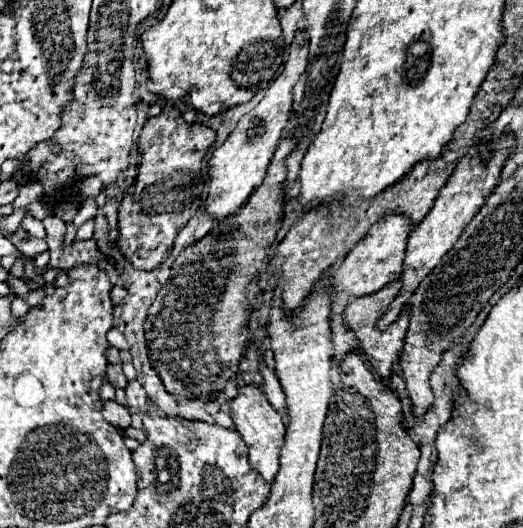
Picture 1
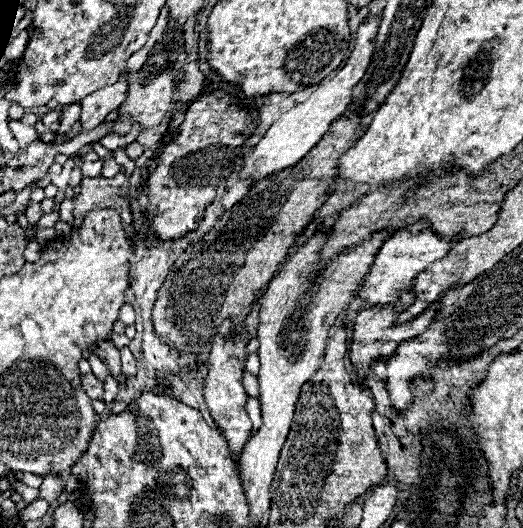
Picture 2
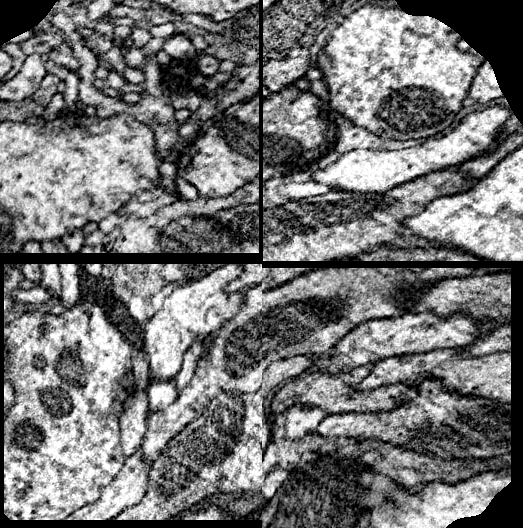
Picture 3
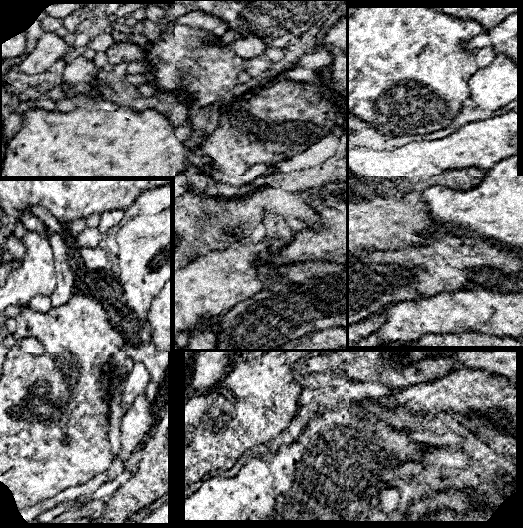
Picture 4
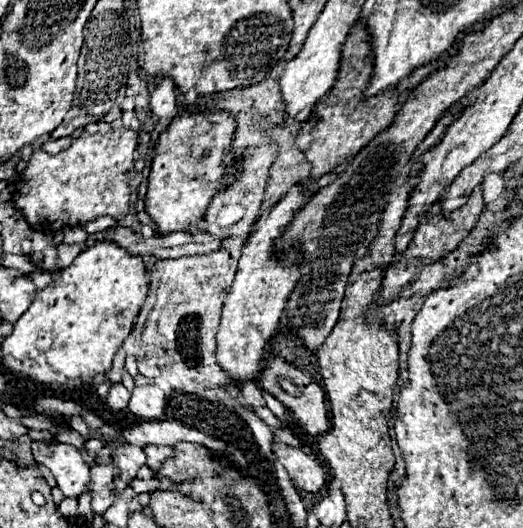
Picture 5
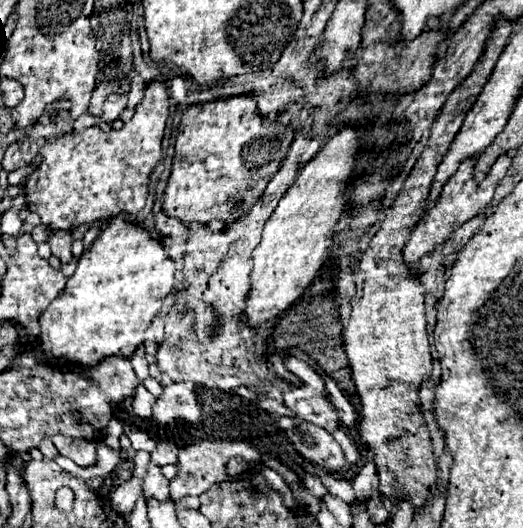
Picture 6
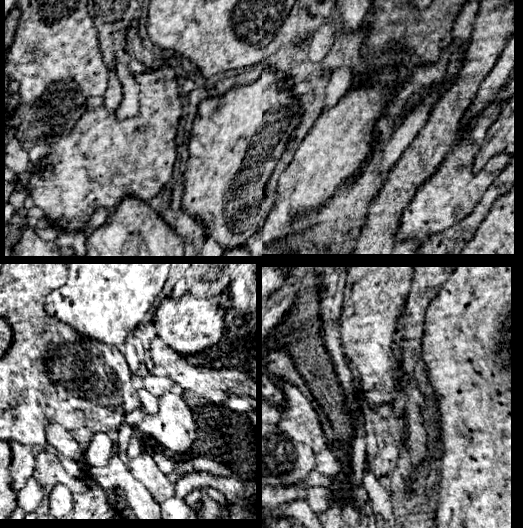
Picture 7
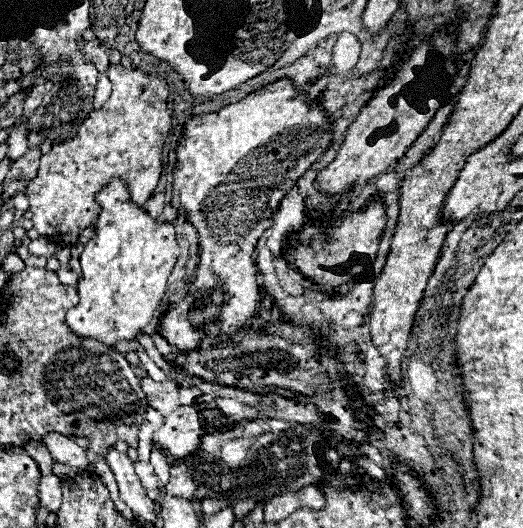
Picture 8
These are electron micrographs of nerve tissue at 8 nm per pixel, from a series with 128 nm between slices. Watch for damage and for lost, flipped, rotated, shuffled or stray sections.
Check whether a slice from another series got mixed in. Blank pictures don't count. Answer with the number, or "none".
none

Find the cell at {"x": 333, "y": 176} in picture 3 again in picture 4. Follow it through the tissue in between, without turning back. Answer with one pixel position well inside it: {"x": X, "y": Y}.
{"x": 483, "y": 144}

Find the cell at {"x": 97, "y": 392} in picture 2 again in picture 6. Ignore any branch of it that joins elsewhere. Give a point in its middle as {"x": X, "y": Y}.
{"x": 82, "y": 453}

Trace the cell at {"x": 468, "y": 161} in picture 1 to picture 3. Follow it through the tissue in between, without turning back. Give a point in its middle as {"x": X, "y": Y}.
{"x": 505, "y": 377}

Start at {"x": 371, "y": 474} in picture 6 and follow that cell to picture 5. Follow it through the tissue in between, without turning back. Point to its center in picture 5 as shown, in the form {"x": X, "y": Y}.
{"x": 332, "y": 512}

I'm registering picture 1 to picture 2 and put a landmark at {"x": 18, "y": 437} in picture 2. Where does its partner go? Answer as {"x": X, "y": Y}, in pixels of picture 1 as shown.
{"x": 53, "y": 497}

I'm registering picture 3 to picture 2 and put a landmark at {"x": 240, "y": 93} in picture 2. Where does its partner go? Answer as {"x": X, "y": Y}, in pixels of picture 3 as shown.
{"x": 325, "y": 104}

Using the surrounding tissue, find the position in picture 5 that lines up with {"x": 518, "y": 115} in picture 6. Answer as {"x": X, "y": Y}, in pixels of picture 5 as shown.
{"x": 508, "y": 134}

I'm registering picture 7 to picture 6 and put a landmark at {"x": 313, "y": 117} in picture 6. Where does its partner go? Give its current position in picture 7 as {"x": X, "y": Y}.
{"x": 303, "y": 103}

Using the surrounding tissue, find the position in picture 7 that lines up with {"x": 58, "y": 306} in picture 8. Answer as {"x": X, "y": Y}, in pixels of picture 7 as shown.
{"x": 51, "y": 285}

